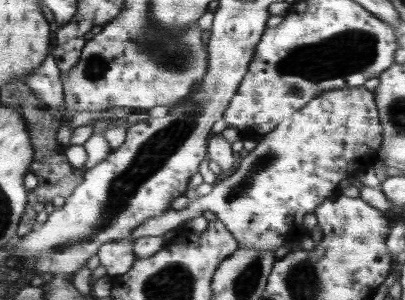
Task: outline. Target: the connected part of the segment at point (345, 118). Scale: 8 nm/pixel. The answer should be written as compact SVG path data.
M365 85L358 88L351 89L336 89L328 93L324 93L320 97L316 97L312 100L304 109L299 109L297 113L290 114L285 120L273 129L271 132L263 135L263 138L257 142L255 148L249 151L246 157L241 160L239 167L224 180L217 182L213 185L212 191L205 196L198 197L195 200L191 200L187 208L182 211L176 211L171 208L167 209L165 213L157 217L151 217L147 221L143 221L143 224L139 225L139 228L135 228L133 234L130 235L129 239L131 241L135 239L141 239L147 236L163 236L168 230L177 228L177 226L182 226L187 220L195 218L195 216L201 215L205 211L211 211L215 213L215 216L219 221L224 222L226 229L231 231L231 235L237 240L239 248L249 247L251 249L259 250L271 250L275 252L279 247L286 244L299 244L303 237L309 236L310 232L303 226L303 217L305 214L313 213L319 205L323 204L327 196L333 194L333 190L339 186L339 180L343 178L348 178L349 175L356 176L362 175L369 168L373 168L375 161L378 158L378 151L382 143L382 130L381 123L379 123L378 110L376 108L374 92L367 90Z

